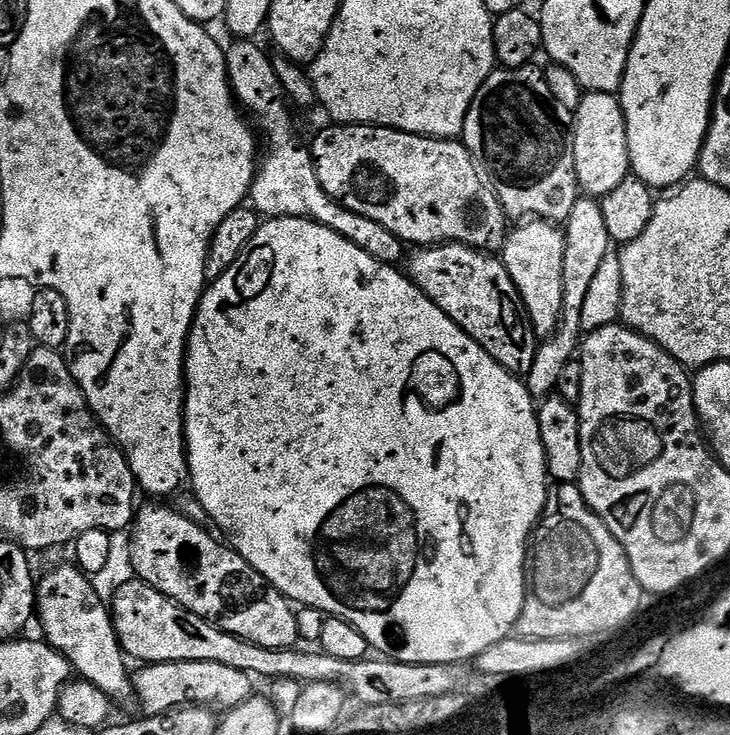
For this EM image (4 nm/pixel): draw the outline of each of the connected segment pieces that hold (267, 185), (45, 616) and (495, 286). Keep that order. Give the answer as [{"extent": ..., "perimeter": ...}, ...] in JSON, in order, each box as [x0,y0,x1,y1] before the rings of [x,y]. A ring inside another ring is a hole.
[{"extent":[224,38,406,265],"perimeter":[[[236,38],[231,42],[233,44],[227,45],[224,53],[228,85],[232,88],[237,105],[253,121],[256,119],[264,127],[265,134],[268,135],[268,149],[265,152],[263,149],[256,176],[252,179],[251,207],[264,218],[293,216],[313,220],[322,226],[330,226],[330,230],[342,234],[342,238],[346,238],[350,242],[354,242],[354,246],[358,246],[358,250],[366,250],[366,254],[370,254],[370,258],[378,258],[378,262],[383,264],[399,265],[406,256],[406,245],[403,240],[390,234],[390,230],[386,230],[386,226],[382,226],[362,214],[354,214],[354,210],[342,206],[337,200],[332,200],[330,194],[326,194],[326,190],[322,190],[322,186],[318,182],[316,167],[312,161],[312,153],[307,147],[300,148],[300,140],[296,137],[295,130],[292,129],[292,116],[288,113],[290,105],[285,97],[282,82],[278,82],[278,74],[274,74],[273,57],[267,56],[256,45],[255,39]]]},{"extent":[36,564,135,703],"perimeter":[[[68,564],[46,573],[44,577],[41,575],[36,586],[36,616],[45,632],[45,641],[69,660],[81,679],[98,686],[117,703],[132,702],[135,685],[130,672],[128,676],[128,662],[117,638],[111,611],[105,601],[104,604],[100,601],[92,585],[95,583],[79,568]]]},{"extent":[406,244,538,378],"perimeter":[[[468,244],[420,246],[407,257],[406,274],[494,362],[521,378],[534,366],[538,337],[503,259]]]}]

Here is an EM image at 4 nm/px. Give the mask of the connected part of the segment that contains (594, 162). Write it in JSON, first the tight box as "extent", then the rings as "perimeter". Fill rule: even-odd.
{"extent":[570,91,632,198],"perimeter":[[[585,91],[571,120],[570,135],[574,150],[576,183],[580,185],[583,195],[603,198],[622,182],[622,178],[630,175],[632,167],[626,138],[626,118],[619,95],[611,92]]]}

